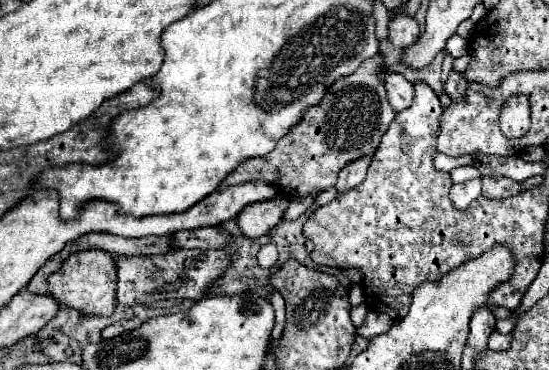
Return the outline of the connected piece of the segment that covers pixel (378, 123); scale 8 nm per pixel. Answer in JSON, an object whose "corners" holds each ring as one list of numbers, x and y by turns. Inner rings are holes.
{"corners":[[380,51,372,59,366,59,352,75,340,77,326,89,318,105,306,107,302,119,280,137,274,151,264,157,242,161,234,171,230,171,230,177,218,185,218,191,248,181,264,181,274,185,278,195,288,199,306,199,334,187,338,171,344,165,372,155,378,149,382,135,396,117,384,89,386,71,386,57]]}

